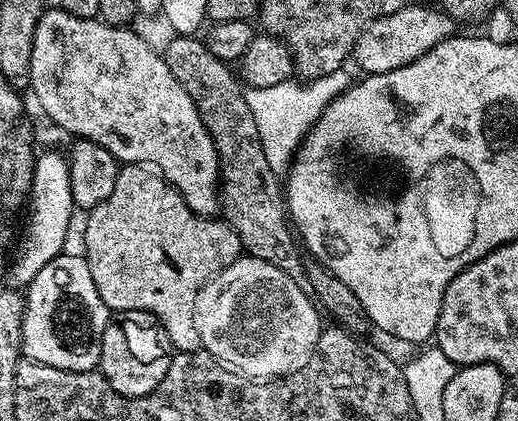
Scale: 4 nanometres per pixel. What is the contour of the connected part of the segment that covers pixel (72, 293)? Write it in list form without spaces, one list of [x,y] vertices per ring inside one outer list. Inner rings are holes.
[[[83,255],[56,256],[26,285],[24,296],[24,317],[22,318],[22,338],[20,346],[23,355],[29,360],[37,360],[46,366],[58,366],[62,370],[90,372],[99,365],[102,334],[110,319],[110,310],[106,302],[102,302],[102,294],[98,294],[98,286],[94,284],[94,274],[90,274],[90,266]]]

